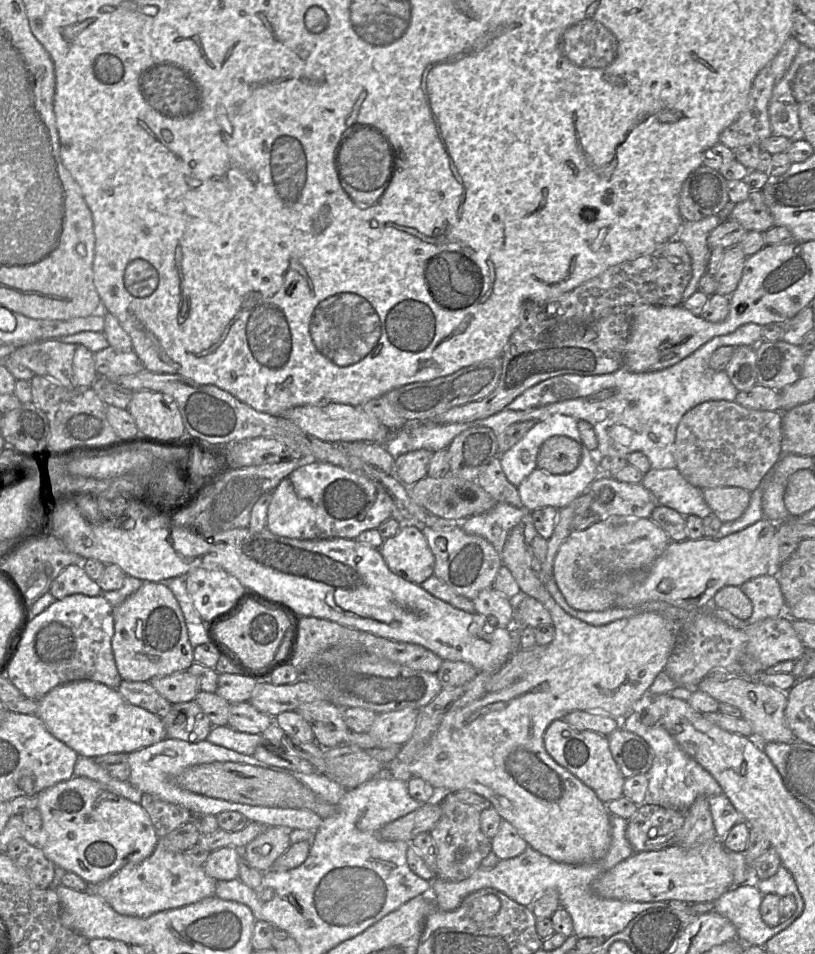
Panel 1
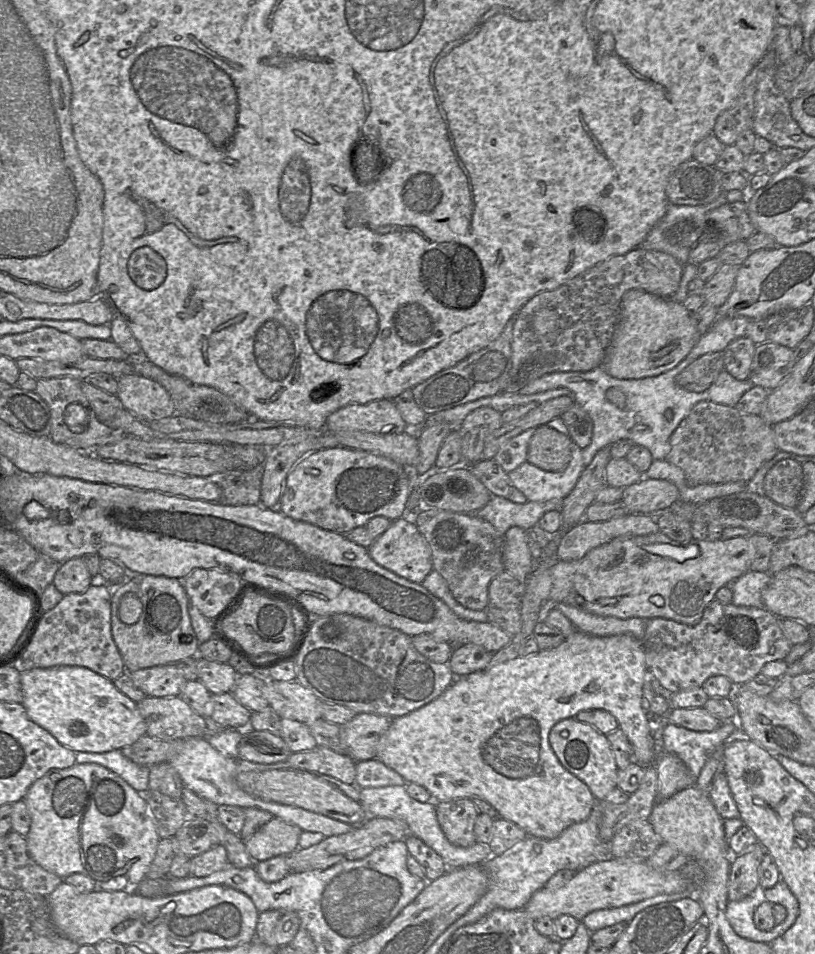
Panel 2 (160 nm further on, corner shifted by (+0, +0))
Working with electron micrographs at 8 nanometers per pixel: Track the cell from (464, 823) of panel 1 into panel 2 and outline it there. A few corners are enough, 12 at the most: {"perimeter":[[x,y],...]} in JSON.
{"perimeter":[[471,799],[434,803],[439,825],[451,844],[477,842],[480,812]]}

